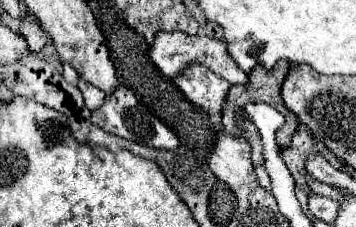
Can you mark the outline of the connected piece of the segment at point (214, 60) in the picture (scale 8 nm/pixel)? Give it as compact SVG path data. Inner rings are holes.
M157 33L155 43L151 47L151 59L153 63L163 71L163 75L167 77L175 77L177 73L181 73L187 65L199 61L203 65L207 65L213 73L217 73L219 77L223 77L225 81L229 81L231 85L245 85L247 83L247 73L243 73L239 69L239 65L235 65L233 57L227 53L227 45L223 39L215 39L215 37L207 37L207 35L185 35L185 33Z

